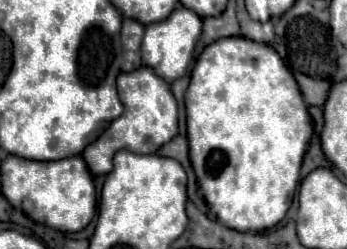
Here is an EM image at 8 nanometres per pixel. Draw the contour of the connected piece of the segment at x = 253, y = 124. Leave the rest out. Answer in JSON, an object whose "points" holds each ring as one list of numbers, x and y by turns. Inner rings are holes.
{"points":[[224,37,200,53,186,89,190,161,206,205,218,221,236,231,266,231,284,219,300,179,300,165,312,137,312,119,294,75,266,43]]}

